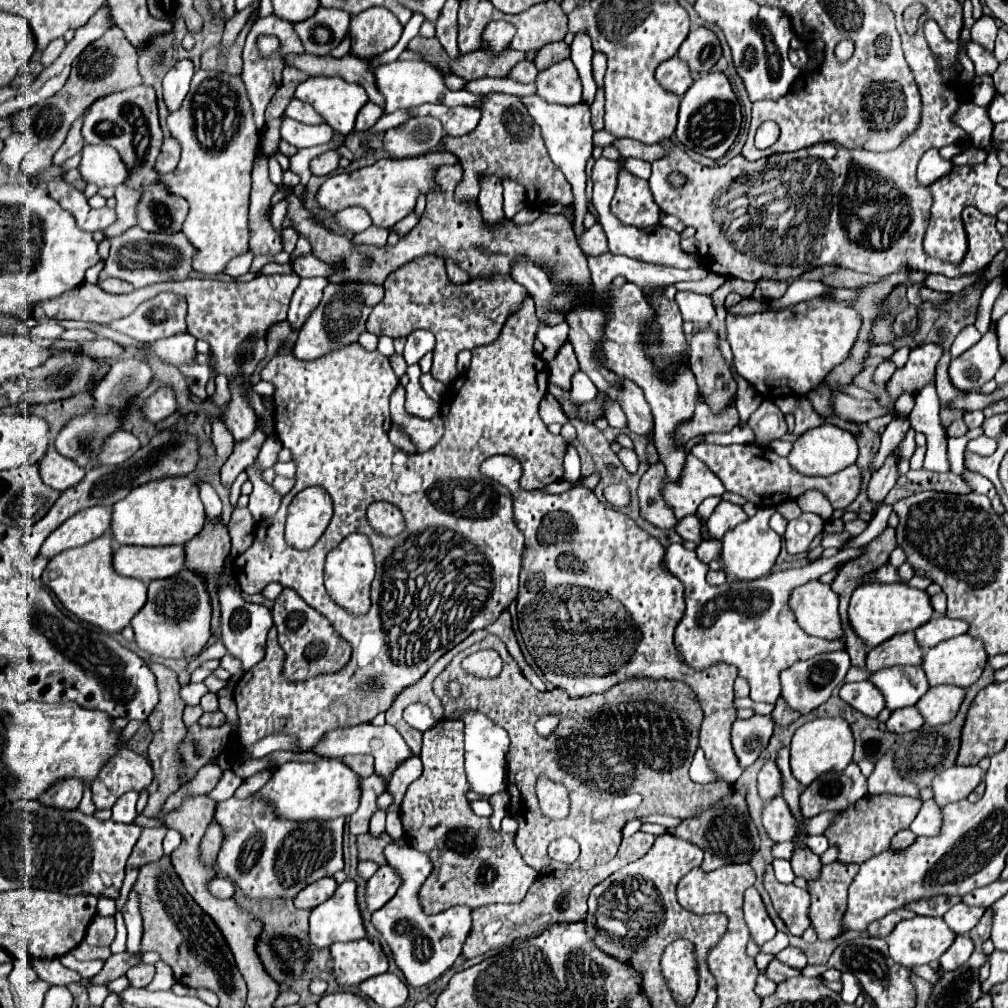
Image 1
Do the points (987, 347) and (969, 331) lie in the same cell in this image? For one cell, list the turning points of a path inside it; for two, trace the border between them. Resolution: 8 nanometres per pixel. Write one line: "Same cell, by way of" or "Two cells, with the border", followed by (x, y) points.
Two cells, with the border (951, 359), (960, 357), (964, 352), (966, 352), (966, 350), (972, 349), (972, 346), (975, 346), (981, 340), (981, 335)

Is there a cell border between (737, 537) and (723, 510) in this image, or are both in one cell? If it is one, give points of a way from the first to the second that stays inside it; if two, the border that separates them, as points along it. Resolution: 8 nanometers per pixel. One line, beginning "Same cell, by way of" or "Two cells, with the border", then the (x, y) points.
Two cells, with the border (721, 540), (724, 537), (724, 534), (728, 533), (728, 530), (736, 528), (738, 524), (742, 524), (742, 522), (745, 522), (749, 518)

